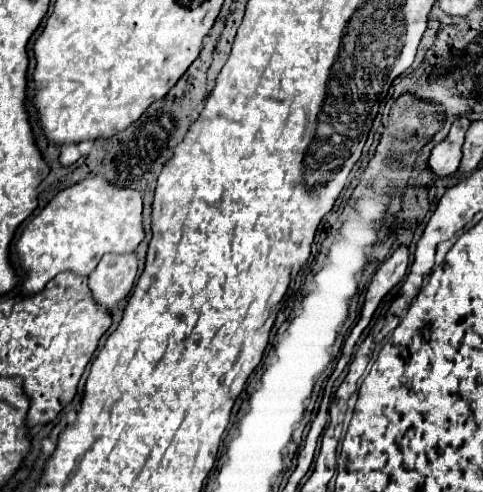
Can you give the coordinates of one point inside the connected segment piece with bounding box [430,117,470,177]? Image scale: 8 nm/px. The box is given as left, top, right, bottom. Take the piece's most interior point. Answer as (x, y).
(445, 159)

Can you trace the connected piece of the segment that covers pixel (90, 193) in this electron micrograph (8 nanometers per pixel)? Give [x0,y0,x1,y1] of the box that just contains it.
[16,177,144,295]

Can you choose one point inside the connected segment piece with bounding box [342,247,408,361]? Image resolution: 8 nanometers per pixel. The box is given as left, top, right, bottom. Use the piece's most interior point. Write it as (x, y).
(393, 269)

